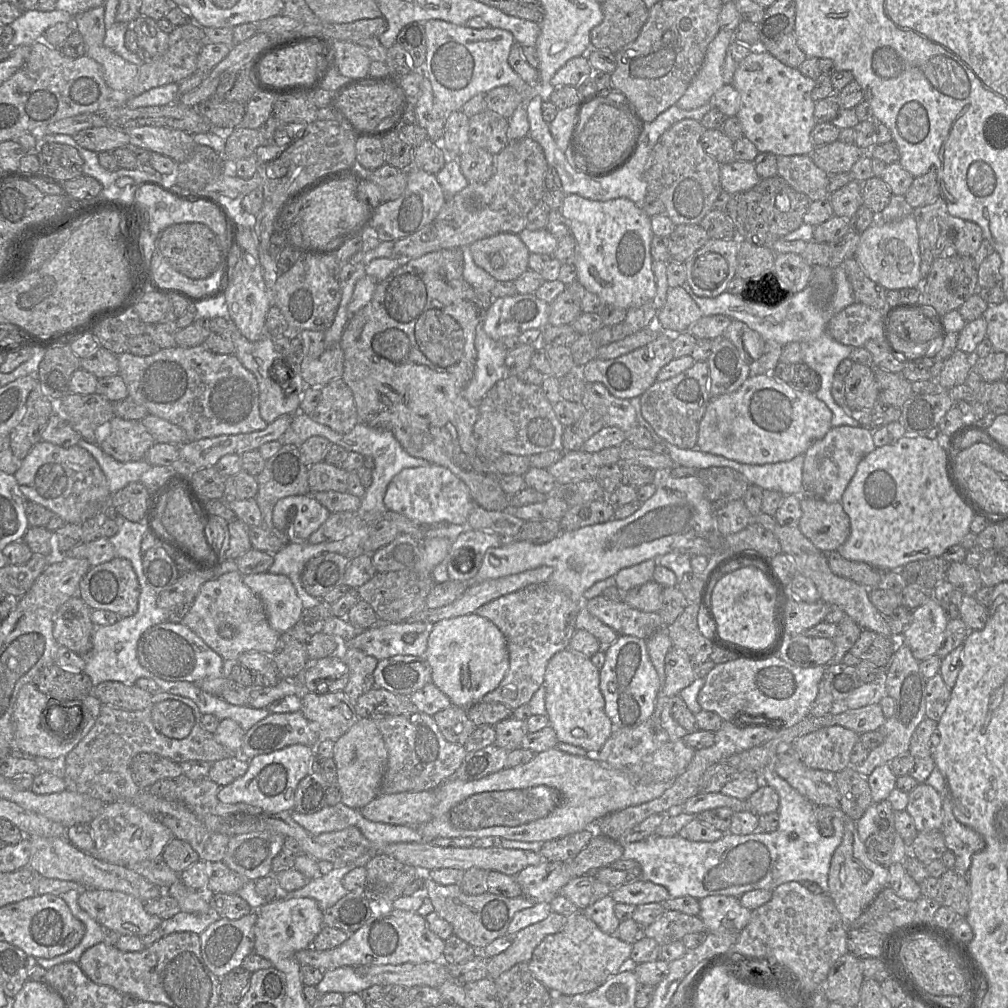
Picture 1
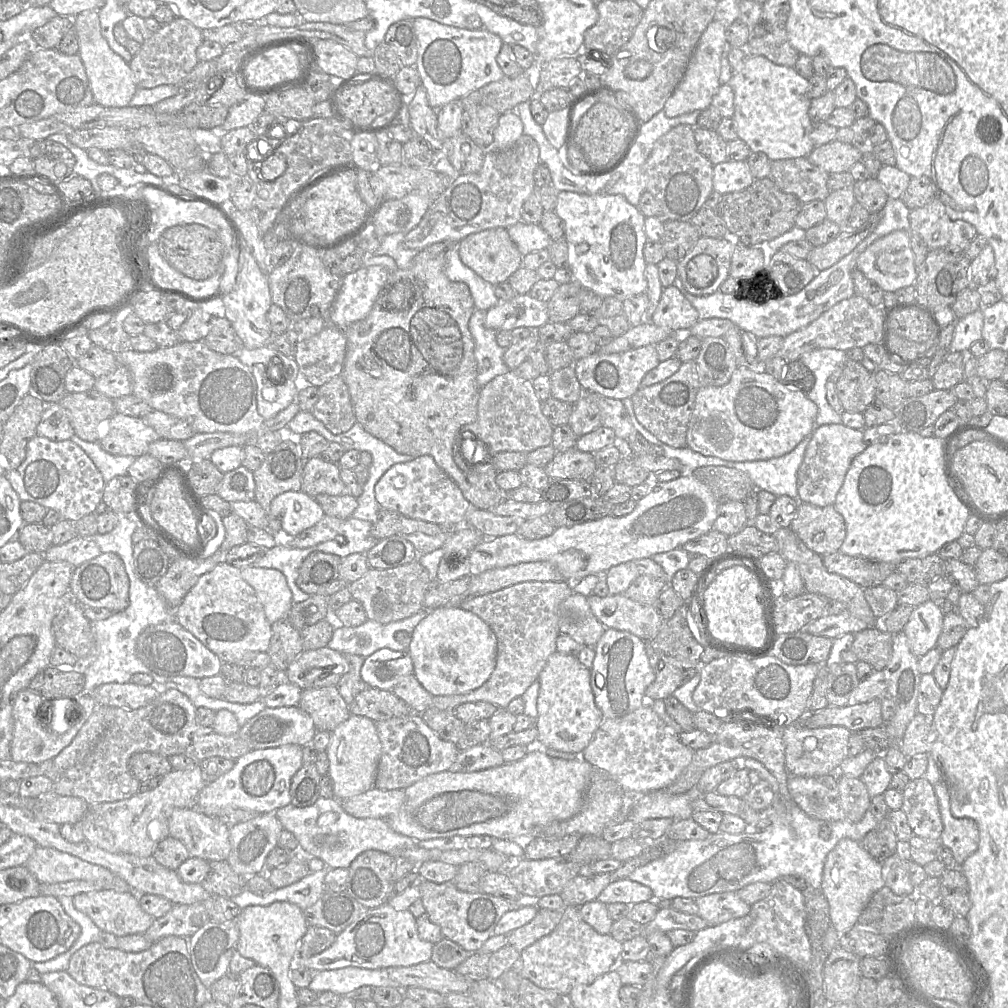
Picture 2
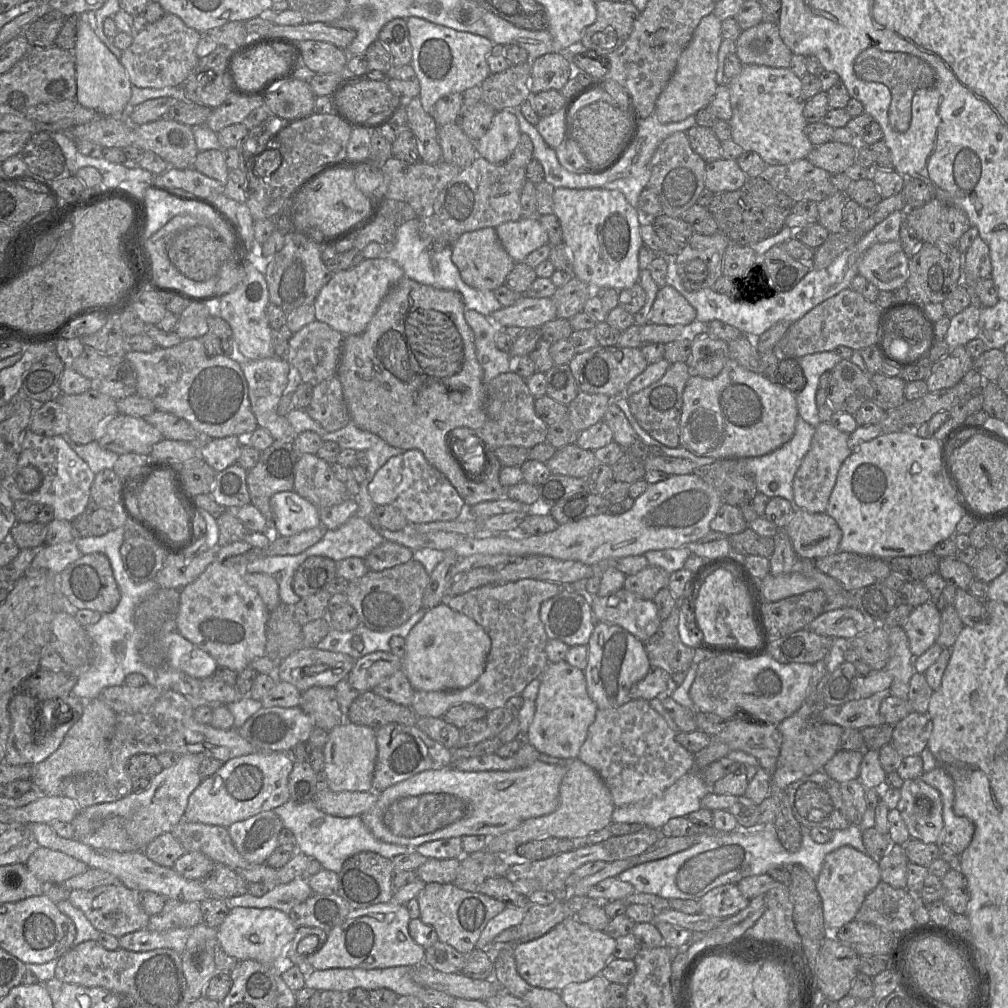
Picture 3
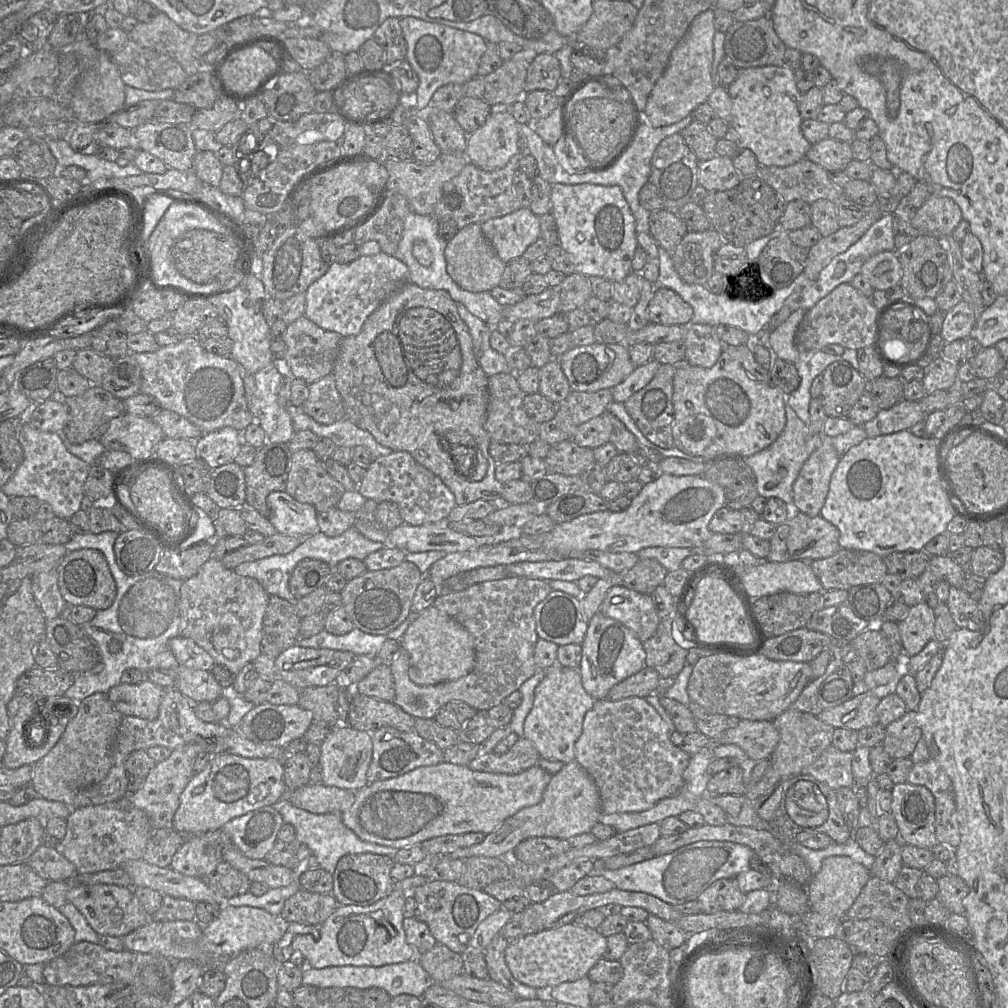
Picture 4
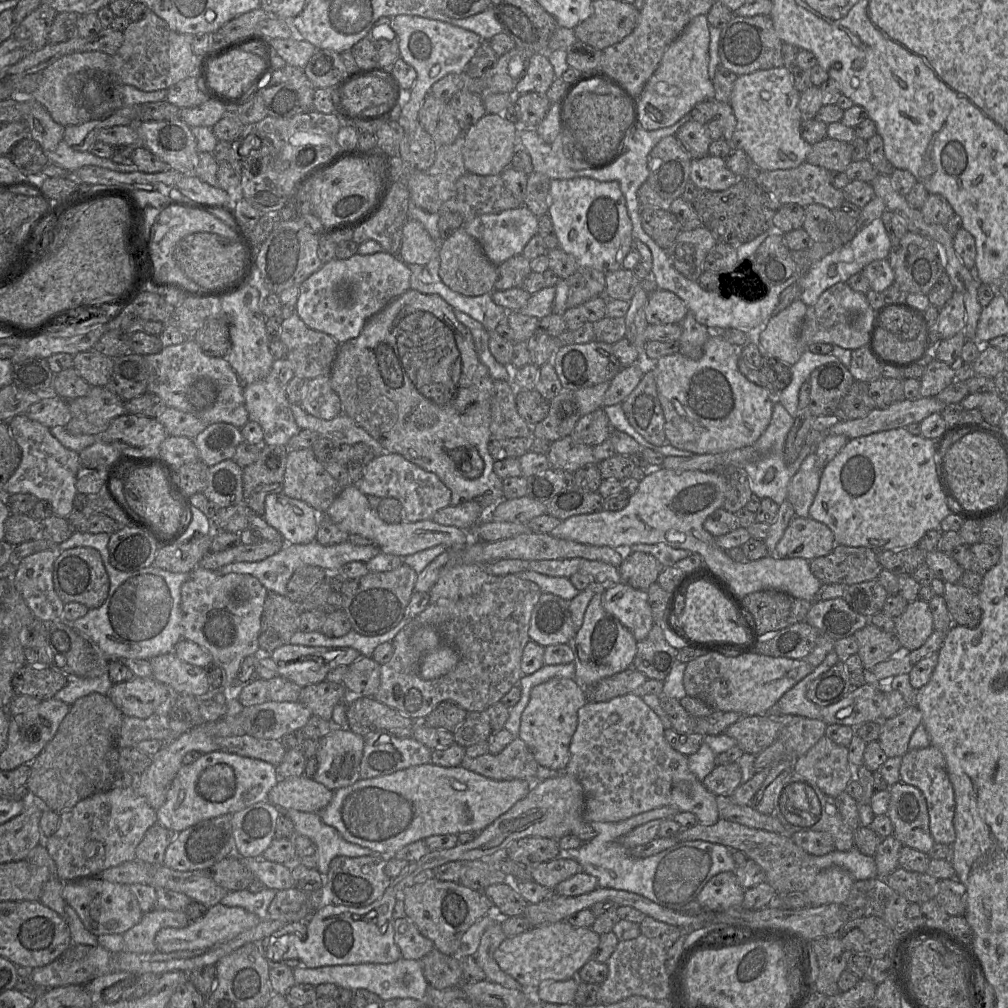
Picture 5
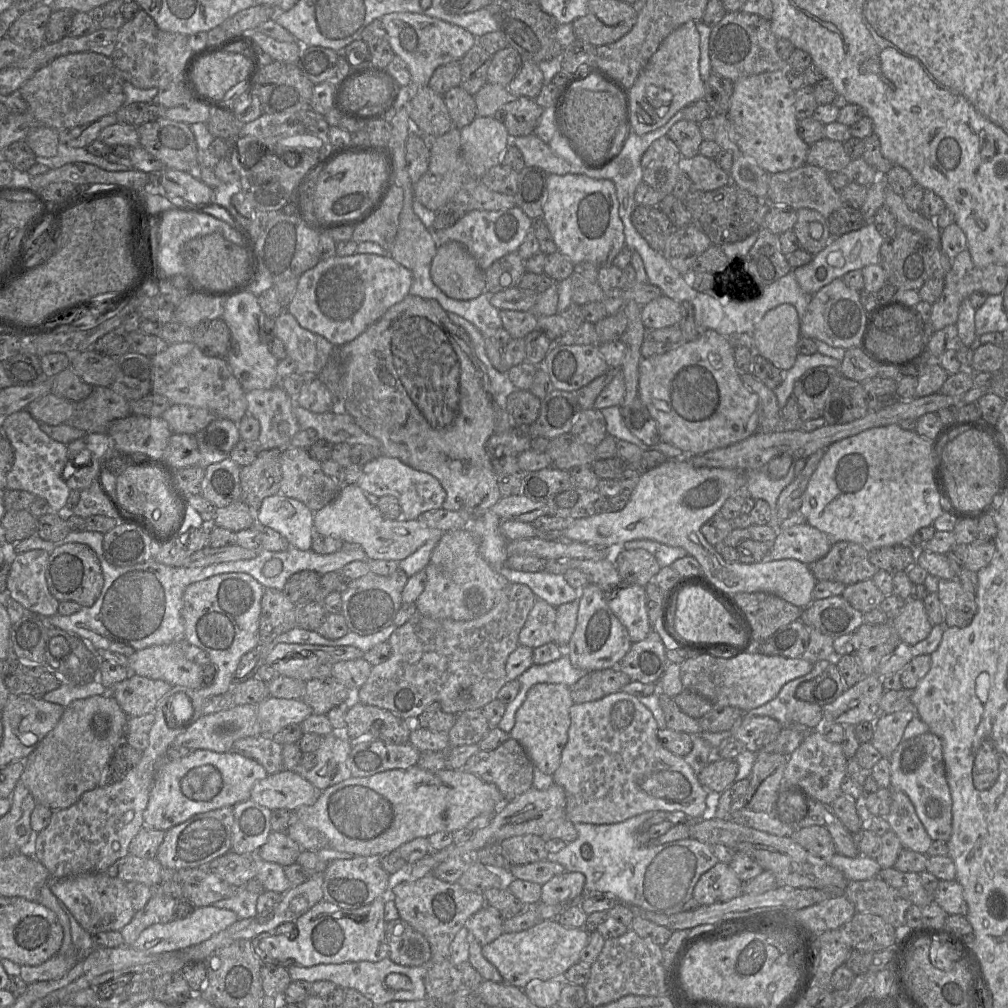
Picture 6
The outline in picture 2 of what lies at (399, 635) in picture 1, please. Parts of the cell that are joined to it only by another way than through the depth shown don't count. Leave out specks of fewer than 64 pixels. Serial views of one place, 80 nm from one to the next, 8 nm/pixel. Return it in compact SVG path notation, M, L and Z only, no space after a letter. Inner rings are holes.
M422 609L408 618L387 624L372 620L367 620L357 627L335 624L327 647L343 654L355 654L364 658L383 648L407 652L407 649L396 641L395 634L400 631L412 634L428 611L430 610Z

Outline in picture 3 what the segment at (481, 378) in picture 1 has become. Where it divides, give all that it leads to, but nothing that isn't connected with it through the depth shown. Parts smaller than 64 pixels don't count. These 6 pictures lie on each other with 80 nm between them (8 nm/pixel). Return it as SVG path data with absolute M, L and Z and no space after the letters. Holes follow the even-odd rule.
M465 309L464 316L474 334L476 356L482 367L485 382L513 370L514 360L509 352L496 346L495 336L499 328L490 317L471 309Z

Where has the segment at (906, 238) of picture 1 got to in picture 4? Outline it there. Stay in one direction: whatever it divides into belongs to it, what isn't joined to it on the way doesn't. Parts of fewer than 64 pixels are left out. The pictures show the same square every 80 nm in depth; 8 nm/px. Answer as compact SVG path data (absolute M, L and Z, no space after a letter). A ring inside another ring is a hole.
M883 251L868 259L860 274L875 290L887 291L900 285L902 268L896 251Z

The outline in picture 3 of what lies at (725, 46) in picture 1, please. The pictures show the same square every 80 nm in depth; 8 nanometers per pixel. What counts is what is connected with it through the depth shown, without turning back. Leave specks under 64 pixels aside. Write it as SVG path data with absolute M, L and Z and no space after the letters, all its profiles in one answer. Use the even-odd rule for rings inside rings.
M715 14L703 17L681 53L671 79L656 101L654 115L660 123L680 122L710 105L718 87L716 73L722 39L721 21Z

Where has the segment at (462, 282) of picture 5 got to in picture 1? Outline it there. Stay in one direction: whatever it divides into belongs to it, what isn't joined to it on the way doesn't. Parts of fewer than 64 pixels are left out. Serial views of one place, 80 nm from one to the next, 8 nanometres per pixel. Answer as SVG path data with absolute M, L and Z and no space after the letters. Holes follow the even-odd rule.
M502 232L469 245L475 264L496 281L514 281L528 267L530 252L518 234Z

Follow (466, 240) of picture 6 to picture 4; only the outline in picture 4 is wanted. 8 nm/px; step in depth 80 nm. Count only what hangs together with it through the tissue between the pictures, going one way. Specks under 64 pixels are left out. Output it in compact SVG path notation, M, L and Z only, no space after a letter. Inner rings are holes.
M529 207L489 219L480 227L504 263L522 257L525 250L540 238L539 217Z

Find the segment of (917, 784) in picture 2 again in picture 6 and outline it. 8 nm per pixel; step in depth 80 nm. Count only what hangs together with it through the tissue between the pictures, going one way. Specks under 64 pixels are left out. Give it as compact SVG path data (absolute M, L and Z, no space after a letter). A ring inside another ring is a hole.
M891 789L891 806L886 819L903 848L927 853L933 840L918 818L910 799L902 791Z

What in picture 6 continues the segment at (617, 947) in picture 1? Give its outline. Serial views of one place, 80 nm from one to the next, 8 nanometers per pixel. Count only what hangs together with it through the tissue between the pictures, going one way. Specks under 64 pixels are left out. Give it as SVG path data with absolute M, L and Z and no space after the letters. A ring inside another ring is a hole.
M556 919L541 920L527 930L502 933L482 948L482 954L498 970L504 983L524 988L533 980L562 978L571 966L579 963L589 936L584 928L567 928Z

